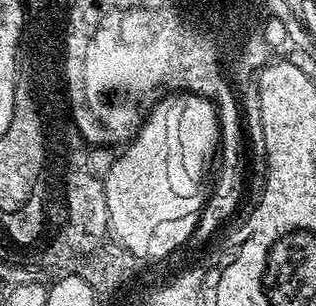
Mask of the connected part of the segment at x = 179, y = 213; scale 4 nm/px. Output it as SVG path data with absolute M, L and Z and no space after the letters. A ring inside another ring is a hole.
M171 92L166 96L168 98L160 97L160 102L156 101L150 107L143 125L122 147L123 155L106 167L106 175L102 179L111 233L120 246L144 263L167 258L178 246L192 241L195 225L209 197L208 191L203 191L207 165L216 161L221 146L219 113L214 102L190 92Z

